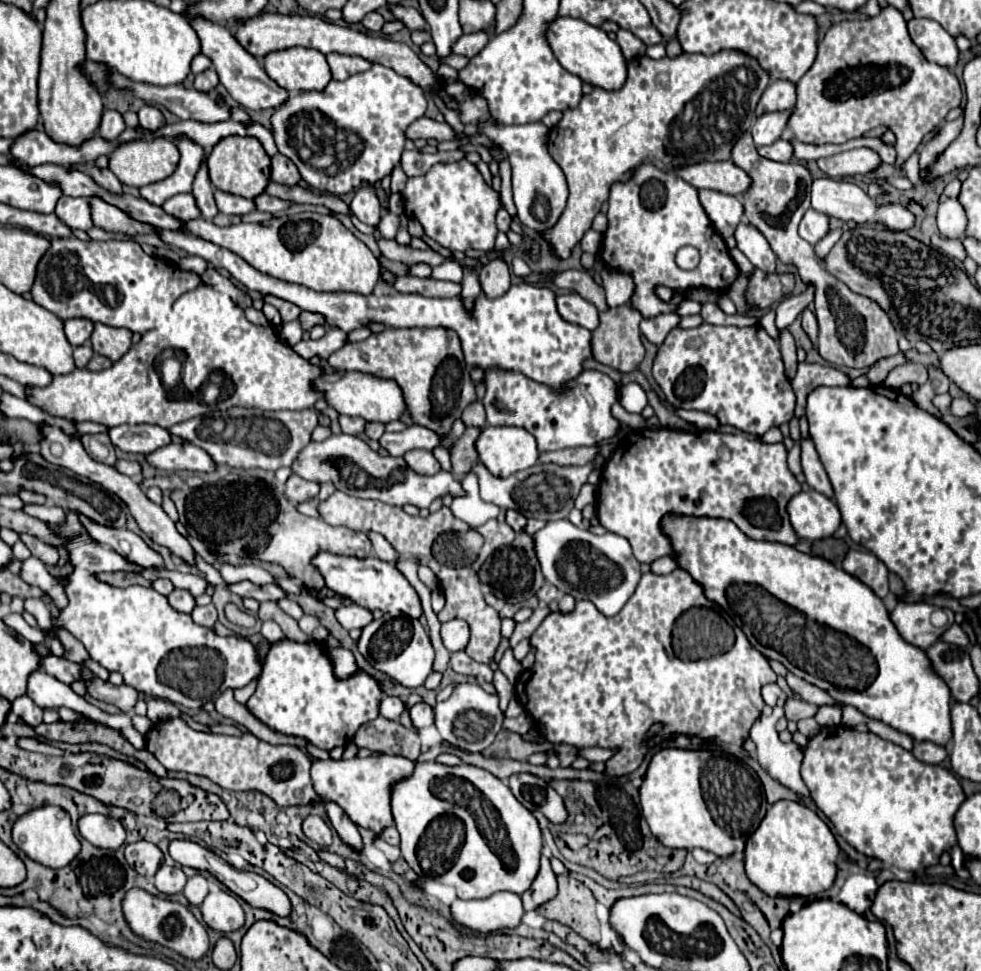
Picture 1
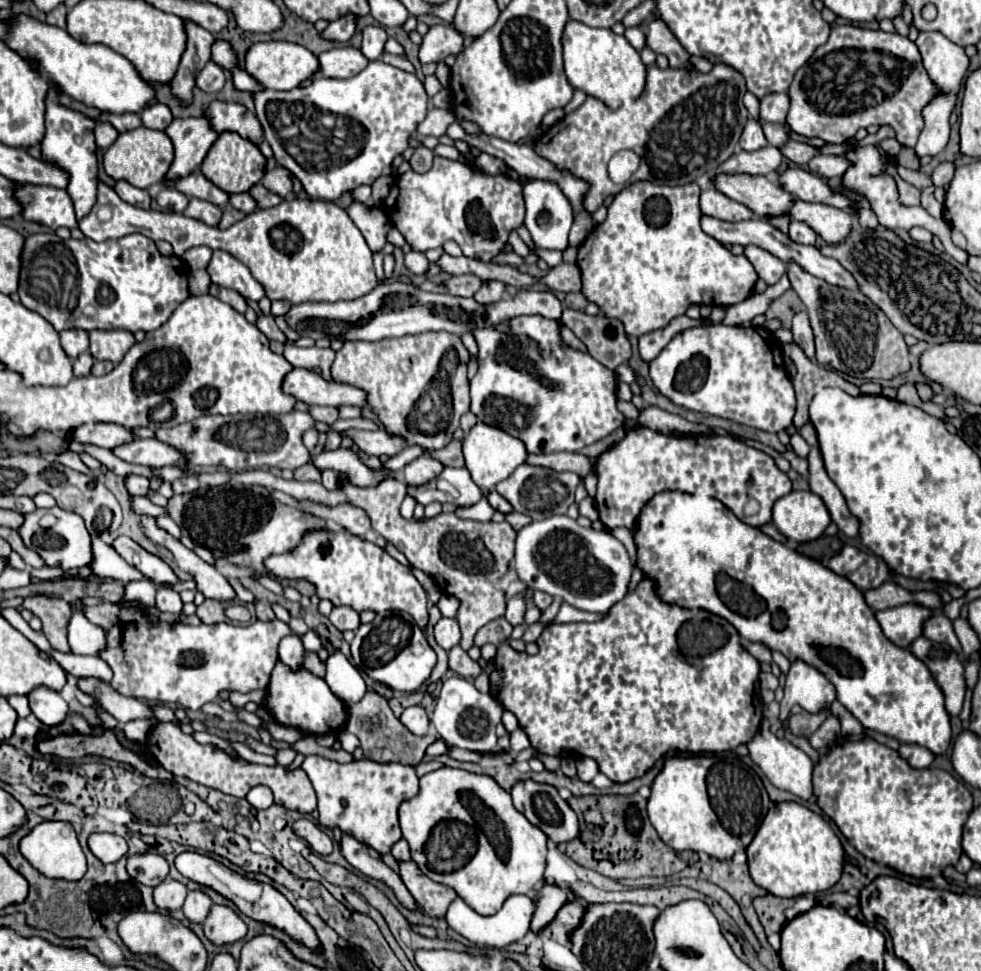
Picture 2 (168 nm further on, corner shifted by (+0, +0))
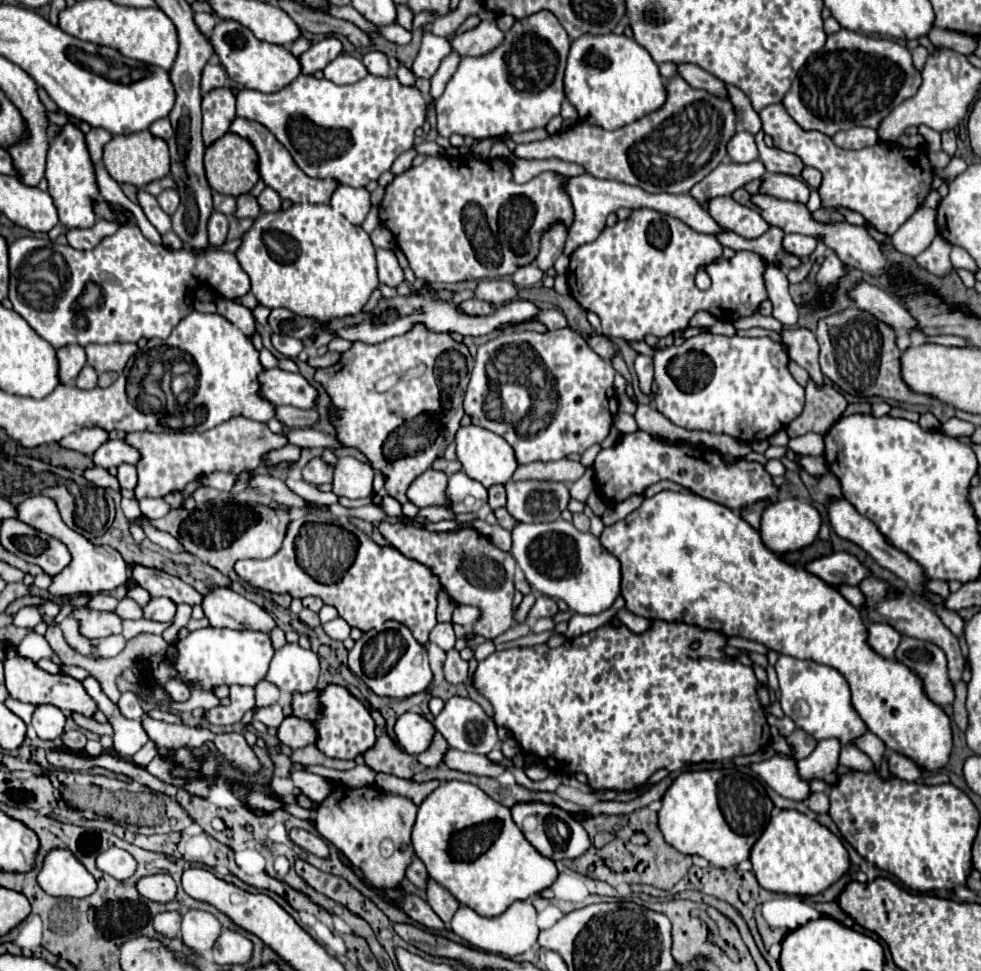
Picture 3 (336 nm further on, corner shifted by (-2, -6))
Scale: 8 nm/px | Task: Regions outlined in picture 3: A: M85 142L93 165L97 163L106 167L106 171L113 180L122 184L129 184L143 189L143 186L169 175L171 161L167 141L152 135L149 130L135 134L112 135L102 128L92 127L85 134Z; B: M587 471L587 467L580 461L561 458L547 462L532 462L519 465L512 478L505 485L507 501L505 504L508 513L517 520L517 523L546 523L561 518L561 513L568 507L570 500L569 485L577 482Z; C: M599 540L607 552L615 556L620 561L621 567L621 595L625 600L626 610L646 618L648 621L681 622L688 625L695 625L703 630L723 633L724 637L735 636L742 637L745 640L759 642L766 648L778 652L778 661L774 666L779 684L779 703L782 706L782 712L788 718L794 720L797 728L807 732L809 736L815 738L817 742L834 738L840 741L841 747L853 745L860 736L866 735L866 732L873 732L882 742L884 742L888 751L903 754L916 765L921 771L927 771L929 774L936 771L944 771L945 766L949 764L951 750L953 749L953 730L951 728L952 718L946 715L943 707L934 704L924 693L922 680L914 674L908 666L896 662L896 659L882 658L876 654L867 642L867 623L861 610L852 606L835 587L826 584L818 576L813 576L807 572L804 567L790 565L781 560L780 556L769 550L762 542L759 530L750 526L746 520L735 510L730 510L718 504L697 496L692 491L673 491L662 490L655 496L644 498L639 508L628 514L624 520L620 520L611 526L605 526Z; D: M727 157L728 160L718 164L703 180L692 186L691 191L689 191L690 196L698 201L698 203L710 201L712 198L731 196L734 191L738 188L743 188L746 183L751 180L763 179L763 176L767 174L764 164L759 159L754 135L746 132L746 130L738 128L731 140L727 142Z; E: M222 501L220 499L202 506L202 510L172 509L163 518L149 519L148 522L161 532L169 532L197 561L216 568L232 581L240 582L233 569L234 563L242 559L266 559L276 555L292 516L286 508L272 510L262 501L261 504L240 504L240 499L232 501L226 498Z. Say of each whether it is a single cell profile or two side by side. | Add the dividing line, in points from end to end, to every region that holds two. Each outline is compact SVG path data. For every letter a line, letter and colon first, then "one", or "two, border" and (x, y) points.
A: two, border (113, 135), (102, 148), (101, 163)
B: two, border (510, 479), (564, 481), (569, 484)
C: two, border (780, 654), (813, 659), (834, 667), (849, 685), (851, 704), (869, 731)
D: two, border (758, 159), (745, 163), (736, 163), (728, 160)
E: one

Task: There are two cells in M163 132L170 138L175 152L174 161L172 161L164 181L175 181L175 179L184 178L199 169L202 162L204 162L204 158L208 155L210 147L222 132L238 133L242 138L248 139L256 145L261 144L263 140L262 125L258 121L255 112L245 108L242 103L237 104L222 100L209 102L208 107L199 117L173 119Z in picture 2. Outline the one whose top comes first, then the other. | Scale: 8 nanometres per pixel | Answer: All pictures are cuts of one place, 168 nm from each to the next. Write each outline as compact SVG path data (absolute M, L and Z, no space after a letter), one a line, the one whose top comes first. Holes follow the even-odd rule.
M214 100L209 102L201 117L208 120L210 128L218 135L222 132L235 132L256 145L263 140L262 125L255 112L245 108L242 103Z
M201 116L173 119L163 132L170 138L175 152L164 181L184 178L199 169L219 136Z

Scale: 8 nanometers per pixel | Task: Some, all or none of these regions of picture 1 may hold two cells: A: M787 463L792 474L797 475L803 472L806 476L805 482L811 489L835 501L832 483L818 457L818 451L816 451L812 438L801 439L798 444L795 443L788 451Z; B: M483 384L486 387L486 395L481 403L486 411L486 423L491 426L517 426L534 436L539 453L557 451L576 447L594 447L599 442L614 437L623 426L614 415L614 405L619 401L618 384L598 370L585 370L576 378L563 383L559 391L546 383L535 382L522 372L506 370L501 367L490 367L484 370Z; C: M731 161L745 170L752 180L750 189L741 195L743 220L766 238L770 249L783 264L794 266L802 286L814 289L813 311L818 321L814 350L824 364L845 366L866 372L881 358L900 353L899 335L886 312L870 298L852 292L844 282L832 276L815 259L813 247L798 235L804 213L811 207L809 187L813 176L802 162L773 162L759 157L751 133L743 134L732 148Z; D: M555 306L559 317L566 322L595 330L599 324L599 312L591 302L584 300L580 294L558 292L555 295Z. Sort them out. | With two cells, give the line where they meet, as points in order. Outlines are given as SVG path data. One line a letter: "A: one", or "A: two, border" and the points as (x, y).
A: two, border (799, 442), (800, 465), (803, 471)
B: one
C: one
D: one

